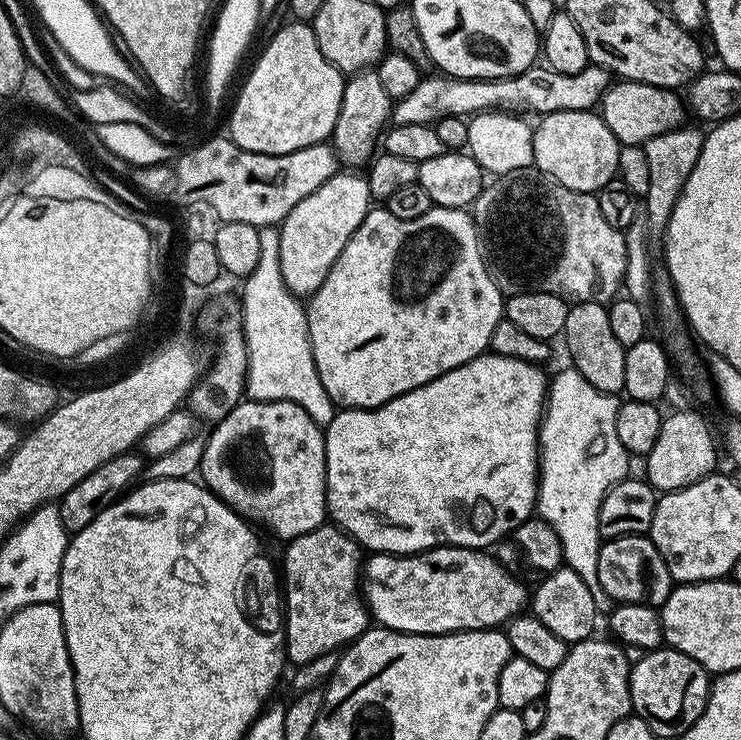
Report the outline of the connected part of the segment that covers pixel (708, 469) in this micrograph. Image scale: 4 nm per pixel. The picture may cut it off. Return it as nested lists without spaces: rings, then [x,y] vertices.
[[[672,412],[664,416],[662,430],[654,441],[654,450],[643,461],[646,479],[657,493],[682,490],[702,478],[713,475],[716,468],[718,440],[712,437],[712,428],[696,412]]]

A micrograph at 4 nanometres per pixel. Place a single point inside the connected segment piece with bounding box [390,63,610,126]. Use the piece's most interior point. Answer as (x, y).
(542, 90)

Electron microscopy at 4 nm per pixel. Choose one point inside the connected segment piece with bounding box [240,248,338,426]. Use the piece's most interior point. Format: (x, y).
(281, 366)

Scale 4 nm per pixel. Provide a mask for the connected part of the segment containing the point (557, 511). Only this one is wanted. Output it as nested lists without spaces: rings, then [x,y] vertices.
[[[565,366],[555,377],[551,377],[546,397],[546,407],[540,422],[540,483],[536,490],[536,512],[539,519],[545,520],[561,540],[563,559],[567,567],[573,568],[590,586],[590,594],[594,594],[594,606],[597,613],[607,614],[612,611],[613,601],[607,599],[602,590],[602,582],[598,582],[598,554],[602,537],[600,535],[600,507],[606,494],[619,480],[629,475],[628,451],[618,442],[616,415],[620,409],[615,395],[594,390],[582,374],[571,366]]]

